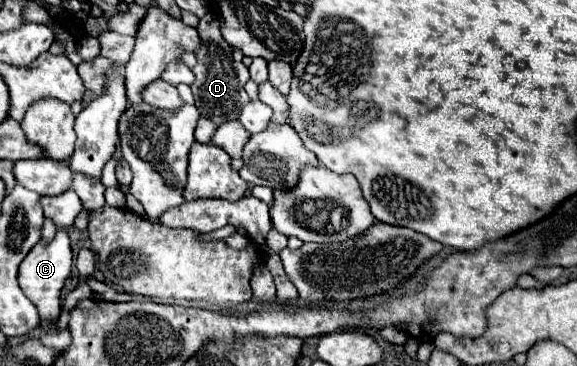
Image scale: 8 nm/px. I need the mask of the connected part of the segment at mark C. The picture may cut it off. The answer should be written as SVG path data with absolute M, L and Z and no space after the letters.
M58 231L54 241L50 245L34 245L30 255L20 263L20 273L18 273L18 283L24 295L36 303L36 309L40 311L42 323L50 323L58 319L60 315L60 291L64 287L64 281L68 279L72 269L72 249L70 249L70 239L66 231Z

